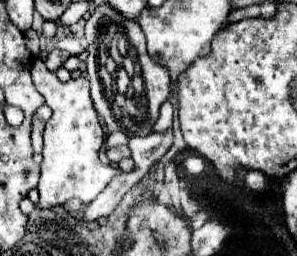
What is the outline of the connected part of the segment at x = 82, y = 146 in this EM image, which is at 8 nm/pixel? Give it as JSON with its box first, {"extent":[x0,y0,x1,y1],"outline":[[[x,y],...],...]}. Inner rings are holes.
{"extent":[32,59,120,209],"outline":[[[36,59],[32,65],[32,81],[36,89],[44,95],[46,105],[52,107],[54,111],[52,119],[46,121],[44,129],[38,207],[46,209],[62,205],[74,197],[82,199],[84,203],[90,203],[120,171],[100,163],[100,147],[104,143],[104,131],[92,107],[88,81],[84,77],[78,77],[62,83],[52,71],[46,69],[46,65],[40,59]]]}

